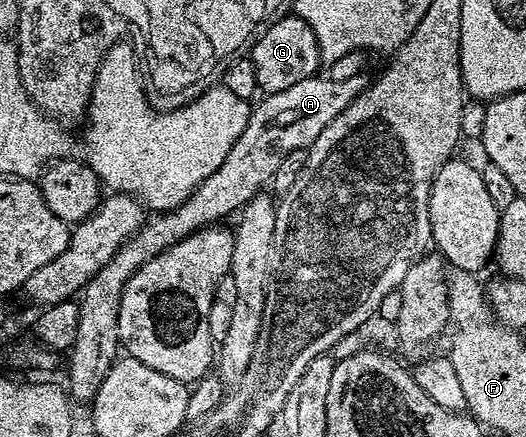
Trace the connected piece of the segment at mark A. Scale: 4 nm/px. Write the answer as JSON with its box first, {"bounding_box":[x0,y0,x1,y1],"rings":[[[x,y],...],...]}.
{"bounding_box":[67,74,367,401],"rings":[[[324,74],[308,76],[303,82],[295,82],[291,90],[271,94],[262,99],[262,104],[252,109],[249,121],[239,134],[231,154],[223,158],[223,166],[208,176],[188,198],[170,212],[150,215],[138,232],[122,244],[121,249],[111,257],[89,280],[79,303],[79,330],[75,334],[69,359],[69,388],[67,392],[74,401],[92,401],[99,390],[107,370],[119,356],[119,306],[129,279],[152,257],[158,256],[173,244],[187,239],[193,232],[216,225],[224,216],[240,213],[248,200],[258,195],[261,188],[272,181],[275,170],[287,154],[307,150],[323,134],[323,130],[352,100],[367,87],[367,80],[361,76],[345,76],[342,80],[328,80]]]}

